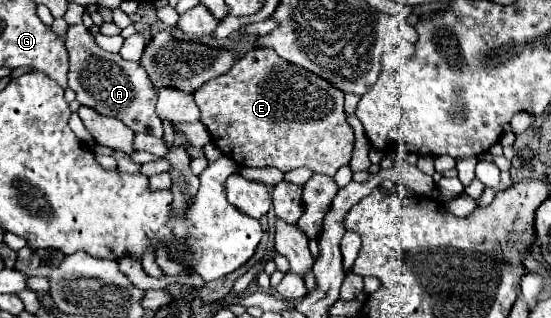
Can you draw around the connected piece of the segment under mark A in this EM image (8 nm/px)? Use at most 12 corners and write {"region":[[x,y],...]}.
{"region":[[70,25],[68,87],[80,105],[164,135],[138,63]]}

